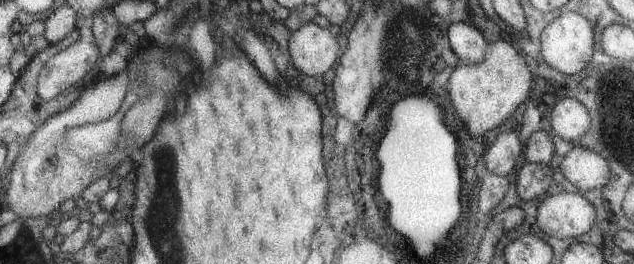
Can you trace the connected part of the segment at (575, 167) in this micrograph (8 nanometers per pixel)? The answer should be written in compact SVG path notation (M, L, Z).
M575 145L561 159L561 173L565 181L577 187L577 191L601 189L609 183L609 175L611 175L607 161L599 153L579 145Z

